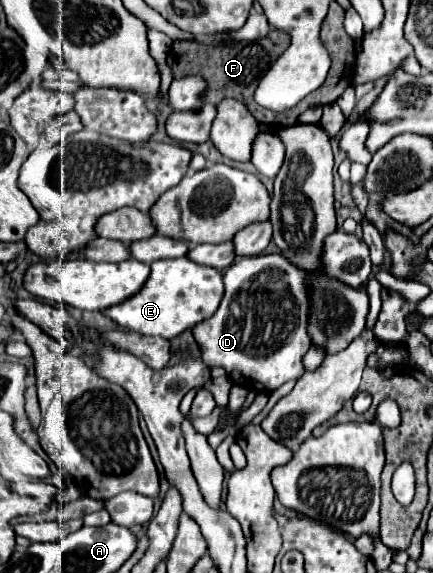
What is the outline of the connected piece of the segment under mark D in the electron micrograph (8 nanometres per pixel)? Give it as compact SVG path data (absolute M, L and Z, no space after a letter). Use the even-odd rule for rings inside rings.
M265 254L265 256L237 258L235 264L227 268L223 282L225 282L225 294L223 294L221 306L215 310L215 314L201 320L193 328L193 336L201 346L203 362L209 368L223 366L235 384L241 384L265 394L277 390L287 380L299 378L303 374L301 358L311 346L311 338L307 332L309 274L305 274L303 270L297 270L297 266L293 266L293 262L289 262L283 254ZM255 288L269 288L269 290L263 290L263 294L257 294Z

